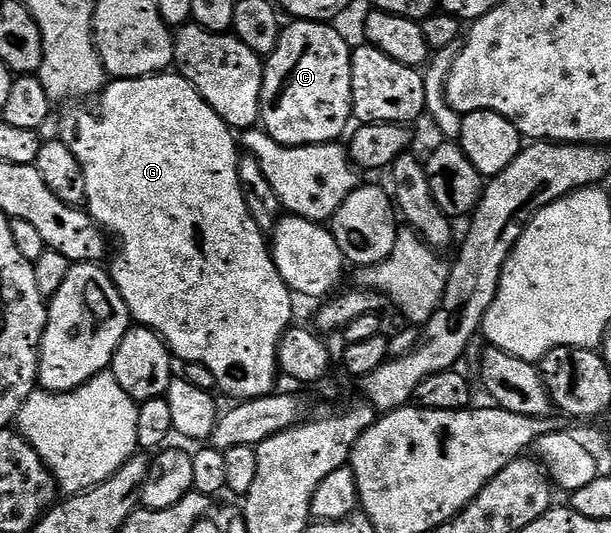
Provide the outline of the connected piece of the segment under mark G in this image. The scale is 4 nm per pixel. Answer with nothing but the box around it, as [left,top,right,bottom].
[60,71,295,399]

